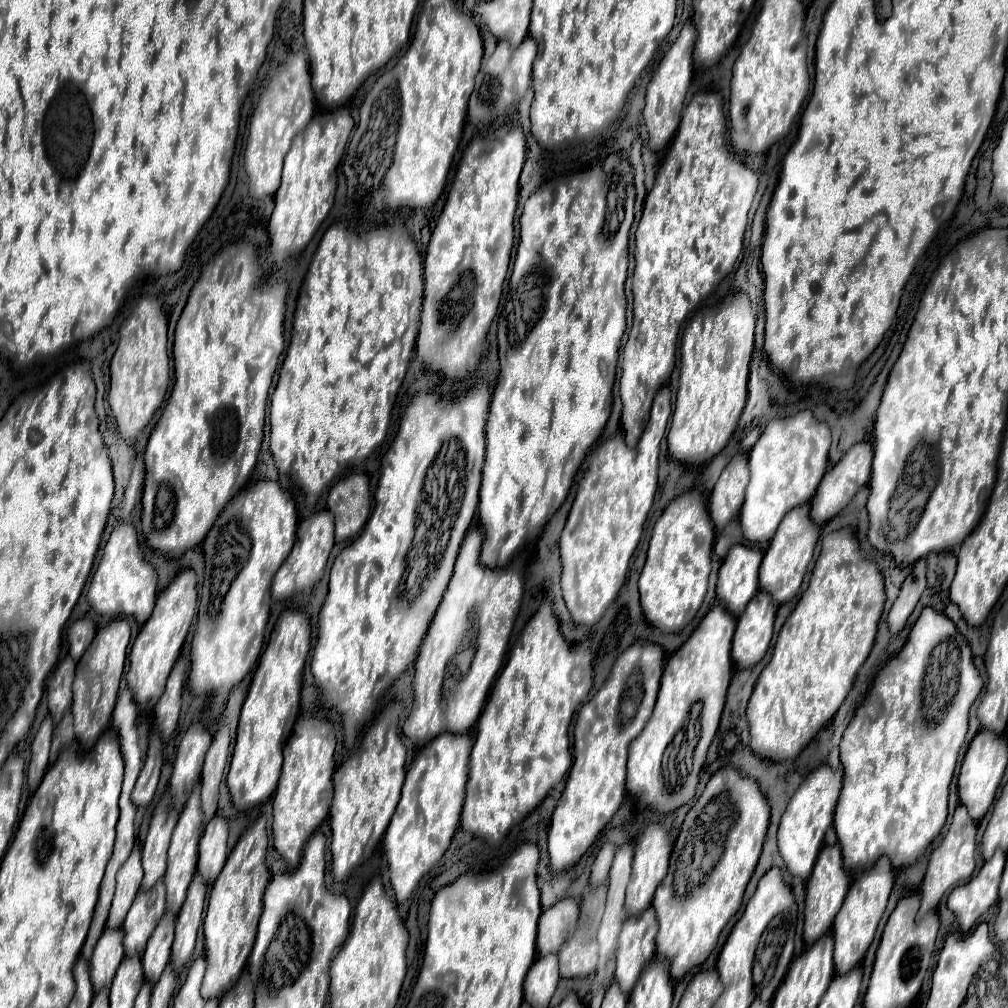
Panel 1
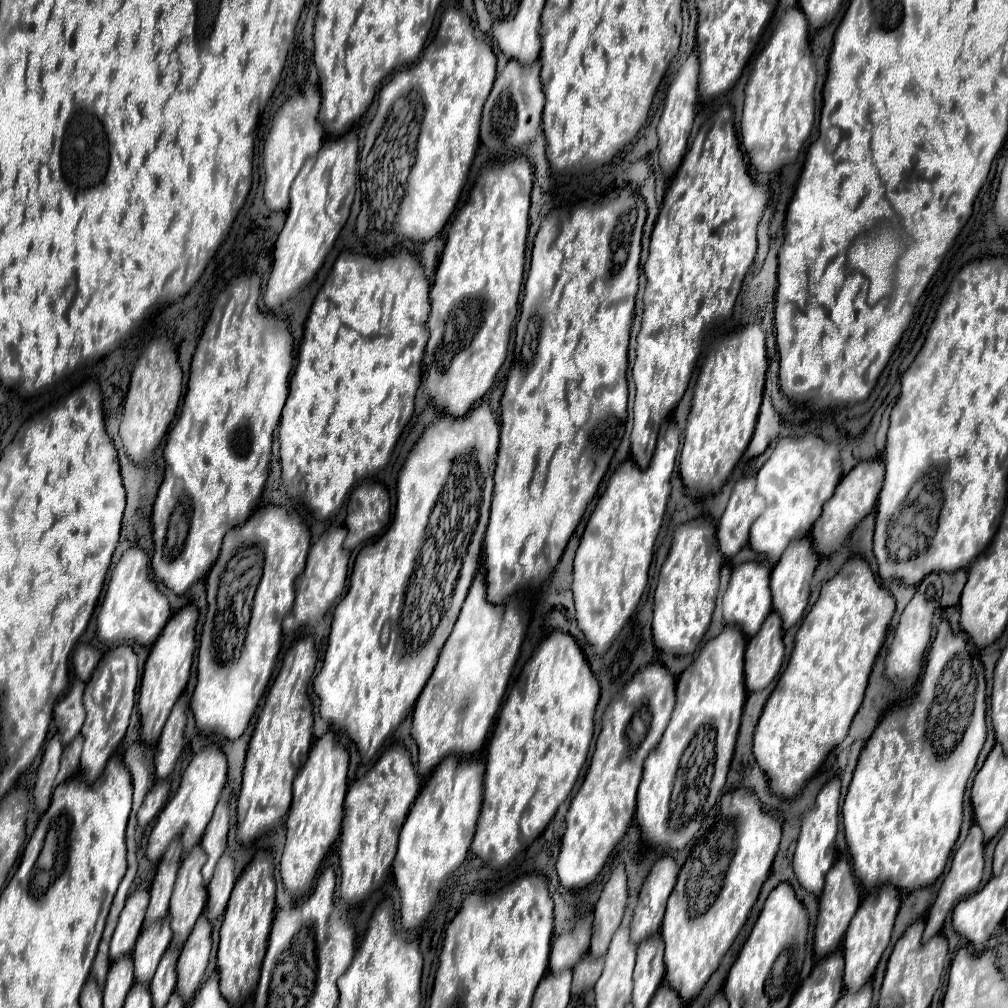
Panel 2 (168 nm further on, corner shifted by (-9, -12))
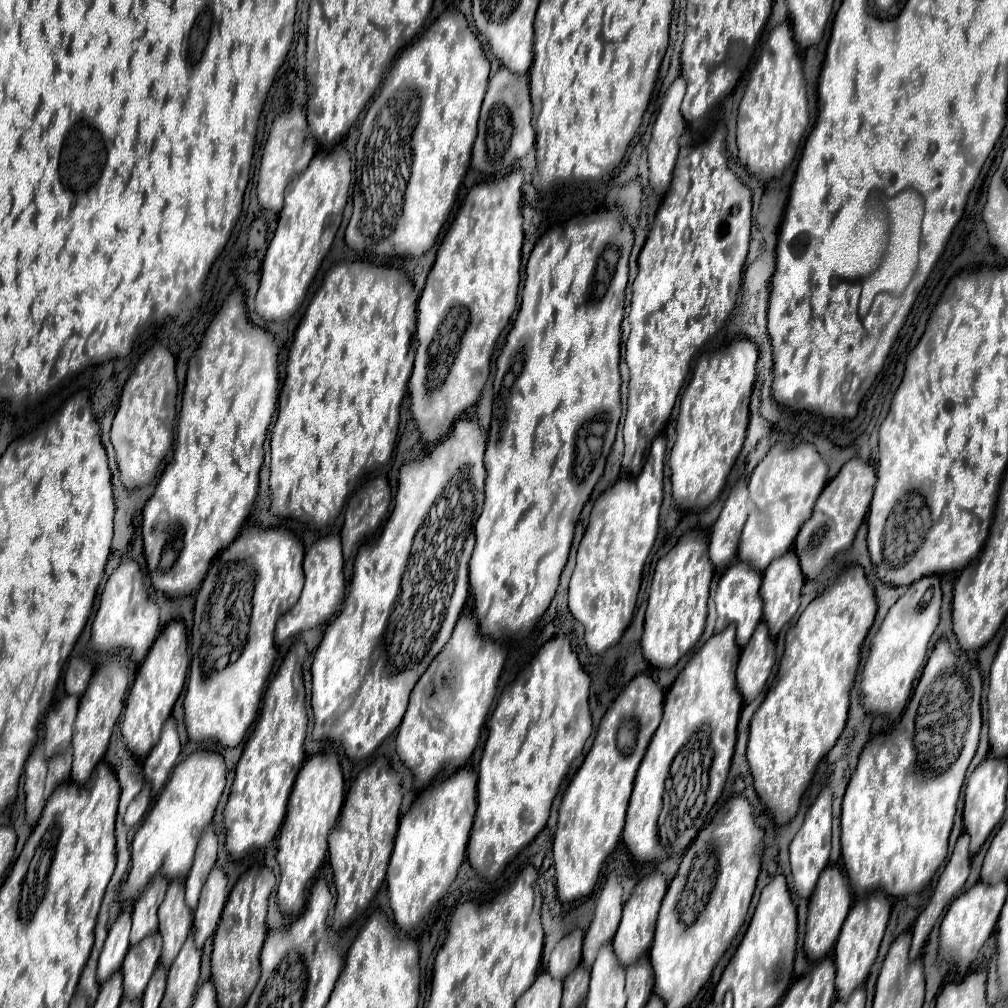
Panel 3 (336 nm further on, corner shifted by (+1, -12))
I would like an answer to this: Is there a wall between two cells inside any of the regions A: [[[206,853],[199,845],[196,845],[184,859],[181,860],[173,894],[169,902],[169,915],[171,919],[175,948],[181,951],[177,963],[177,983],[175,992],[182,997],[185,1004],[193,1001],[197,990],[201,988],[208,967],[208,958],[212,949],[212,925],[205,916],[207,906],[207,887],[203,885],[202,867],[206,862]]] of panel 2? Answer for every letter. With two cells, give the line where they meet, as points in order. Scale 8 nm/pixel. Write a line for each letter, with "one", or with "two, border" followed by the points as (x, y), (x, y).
A: two, border (203, 912), (197, 918), (180, 950)

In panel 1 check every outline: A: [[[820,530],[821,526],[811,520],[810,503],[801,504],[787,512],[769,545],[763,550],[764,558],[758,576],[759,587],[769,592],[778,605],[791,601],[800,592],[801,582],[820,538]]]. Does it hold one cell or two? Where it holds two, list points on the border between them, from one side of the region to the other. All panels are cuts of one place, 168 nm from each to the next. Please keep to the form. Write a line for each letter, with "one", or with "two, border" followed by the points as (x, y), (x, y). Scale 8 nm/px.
A: one

